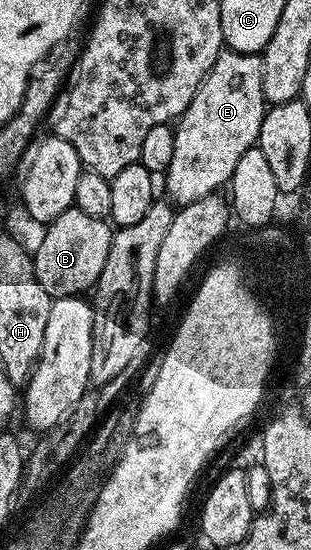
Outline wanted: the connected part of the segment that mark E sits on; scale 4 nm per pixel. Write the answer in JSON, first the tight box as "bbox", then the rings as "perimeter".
{"bbox":[163,51,266,206],"perimeter":[[[222,51],[215,66],[211,66],[211,70],[205,75],[205,81],[197,87],[195,98],[191,98],[187,110],[176,121],[175,154],[171,158],[171,166],[163,173],[165,188],[169,191],[168,199],[174,205],[184,206],[194,204],[199,198],[212,196],[218,190],[224,189],[239,158],[243,158],[247,150],[255,147],[266,111],[260,55]]]}

